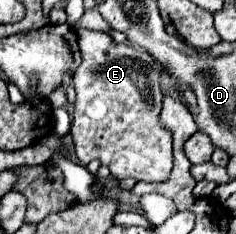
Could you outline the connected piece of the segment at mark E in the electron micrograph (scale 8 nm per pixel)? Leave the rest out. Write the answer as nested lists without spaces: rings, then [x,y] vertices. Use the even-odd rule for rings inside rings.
[[[78,29],[78,45],[82,53],[82,63],[74,73],[74,121],[72,121],[72,141],[80,163],[88,165],[92,159],[100,159],[102,165],[110,167],[112,177],[126,179],[134,177],[138,181],[166,181],[172,171],[172,133],[160,125],[158,115],[162,109],[162,91],[158,87],[158,65],[142,49],[134,49],[126,43],[114,43],[104,31]]]

